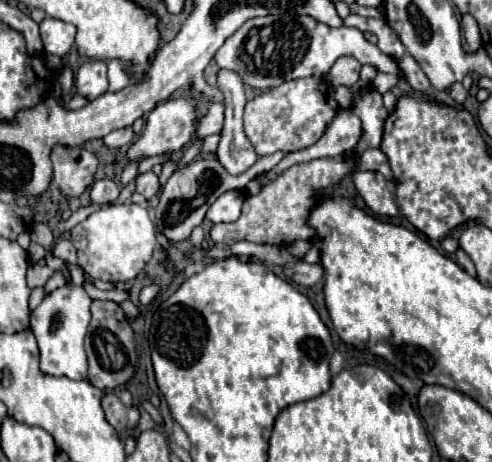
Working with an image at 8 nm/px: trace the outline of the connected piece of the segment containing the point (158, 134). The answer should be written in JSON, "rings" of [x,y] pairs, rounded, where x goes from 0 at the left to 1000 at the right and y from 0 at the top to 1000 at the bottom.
{"rings":[[[368,210],[368,214],[343,214],[335,223],[323,223],[303,249],[299,249],[299,271],[295,284],[287,288],[283,305],[274,305],[262,323],[258,323],[258,344],[262,348],[283,348],[283,344],[299,344],[299,340],[315,340],[315,335],[331,335],[331,331],[352,331],[364,327],[372,314],[384,310],[388,288],[396,284],[392,262],[400,253],[396,245],[400,223],[388,210]]]}

